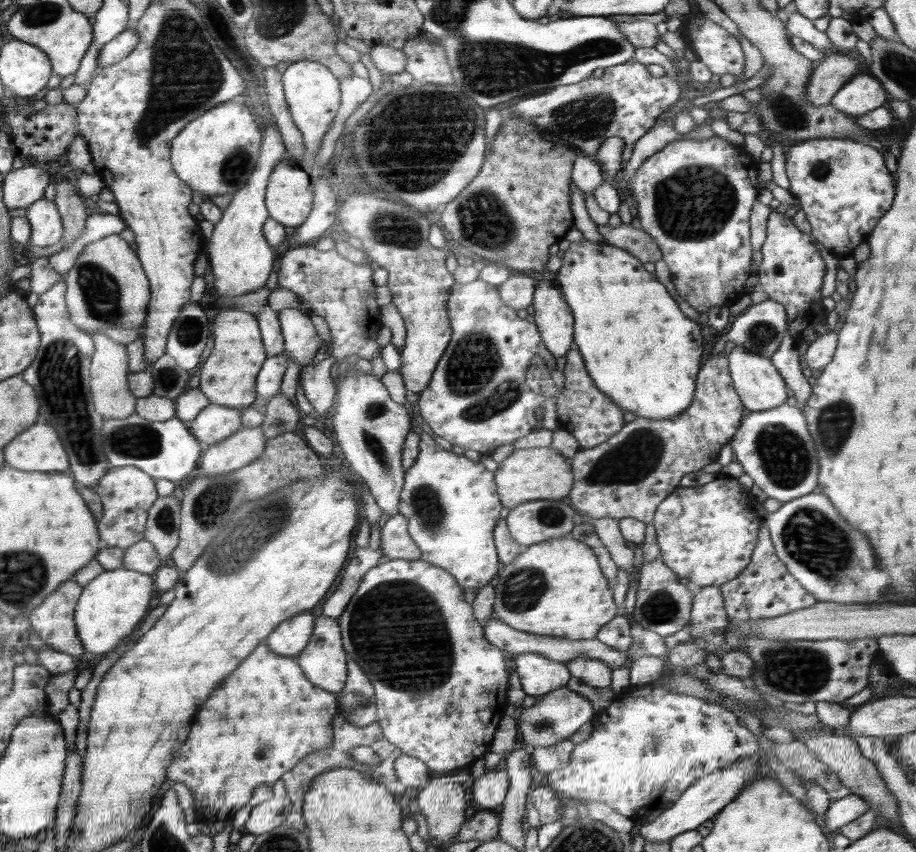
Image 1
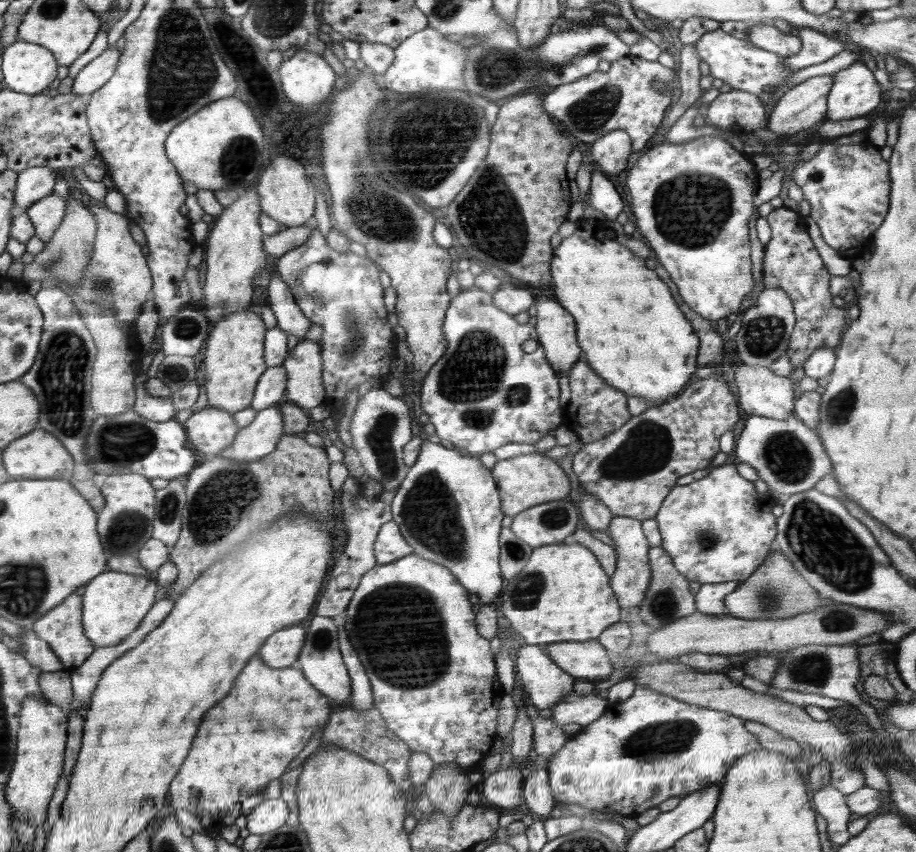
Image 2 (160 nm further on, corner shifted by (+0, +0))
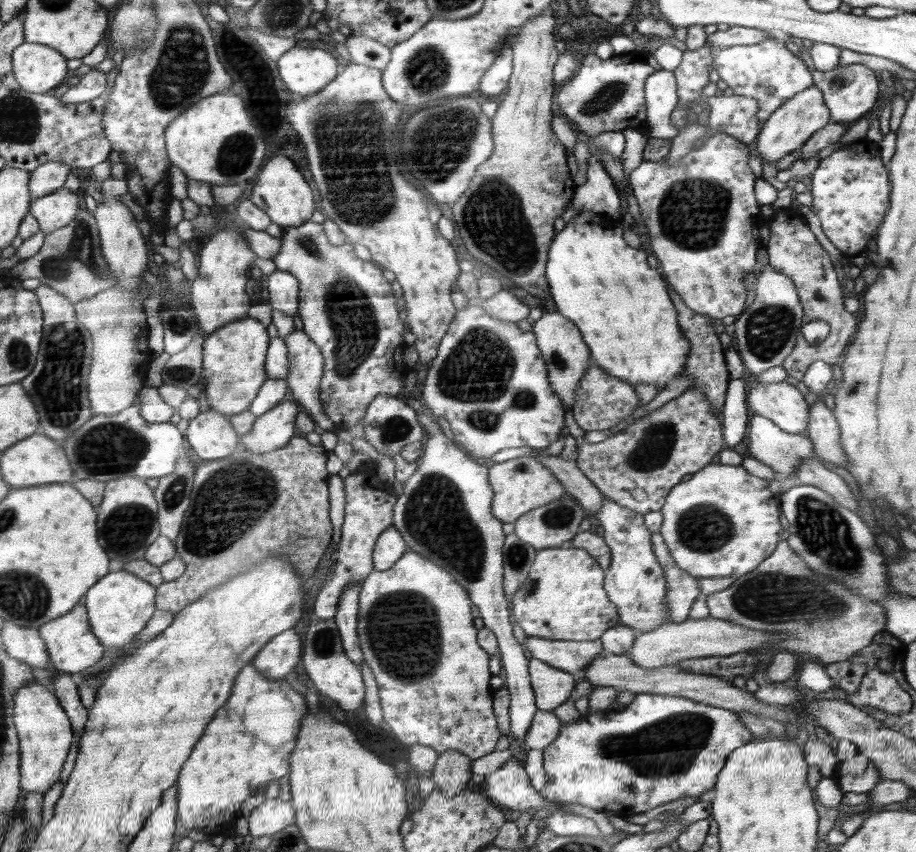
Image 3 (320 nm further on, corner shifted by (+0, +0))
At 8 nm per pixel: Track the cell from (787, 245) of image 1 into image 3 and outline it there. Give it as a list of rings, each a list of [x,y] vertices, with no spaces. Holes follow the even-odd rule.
[[[775,214],[768,223],[770,239],[766,243],[766,252],[768,252],[769,264],[777,271],[787,274],[794,283],[803,306],[803,324],[808,324],[812,320],[821,320],[830,325],[829,335],[824,342],[812,345],[804,342],[804,336],[800,332],[792,353],[781,364],[787,376],[802,380],[811,364],[819,360],[832,366],[836,365],[856,330],[856,318],[848,310],[844,310],[845,300],[840,292],[840,284],[838,284],[838,276],[834,272],[834,266],[810,227],[806,226],[802,220],[788,220],[784,224],[781,217],[780,214]]]

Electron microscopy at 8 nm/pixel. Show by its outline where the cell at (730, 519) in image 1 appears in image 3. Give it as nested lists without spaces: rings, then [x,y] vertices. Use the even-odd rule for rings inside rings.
[[[724,463],[707,464],[693,473],[689,481],[677,484],[669,492],[664,506],[661,508],[663,523],[659,533],[665,540],[674,563],[689,576],[697,580],[704,578],[735,578],[748,575],[760,567],[777,549],[783,531],[778,518],[778,506],[774,506],[772,492],[768,490],[765,479],[749,474],[742,465],[732,466]]]

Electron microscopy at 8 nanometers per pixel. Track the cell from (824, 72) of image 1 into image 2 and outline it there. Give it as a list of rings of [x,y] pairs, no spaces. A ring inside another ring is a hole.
[[[834,75],[816,76],[810,78],[798,86],[790,88],[782,98],[776,102],[776,106],[769,109],[767,127],[770,131],[782,135],[784,140],[792,140],[792,137],[800,132],[818,127],[828,116],[829,93],[834,84]]]

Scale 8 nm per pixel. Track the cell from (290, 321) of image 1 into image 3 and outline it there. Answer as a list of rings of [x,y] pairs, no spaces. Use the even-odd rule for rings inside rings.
[[[276,269],[264,278],[272,310],[283,312],[292,318],[300,310],[300,284],[297,276]]]

